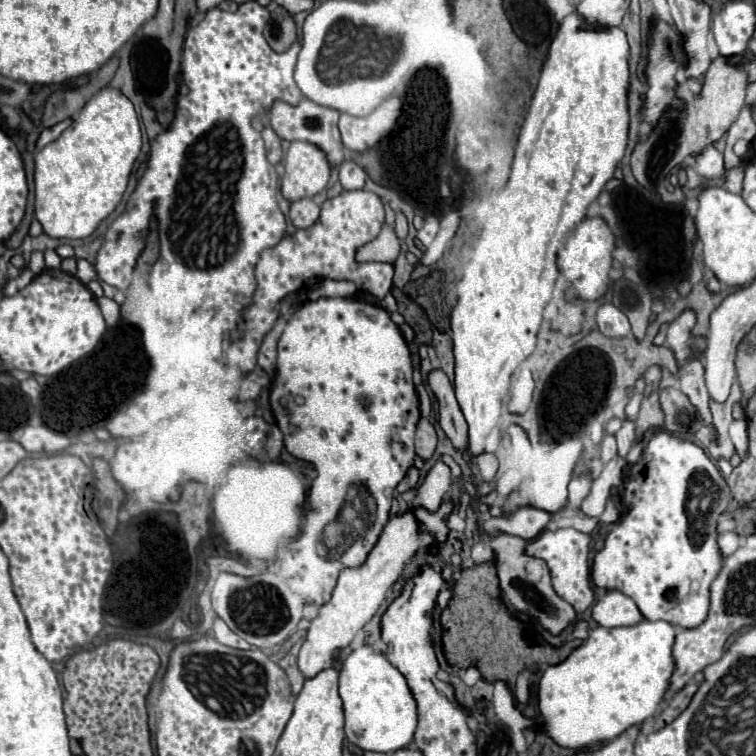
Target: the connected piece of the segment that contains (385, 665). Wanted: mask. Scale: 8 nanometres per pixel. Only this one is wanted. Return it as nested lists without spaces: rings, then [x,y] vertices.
[[[362,645],[360,649],[350,651],[340,665],[340,699],[344,701],[346,715],[346,737],[350,743],[358,745],[362,751],[378,751],[378,753],[394,753],[406,747],[414,739],[416,731],[416,701],[404,679],[404,675],[392,667],[392,663],[382,655],[374,653],[372,647]]]

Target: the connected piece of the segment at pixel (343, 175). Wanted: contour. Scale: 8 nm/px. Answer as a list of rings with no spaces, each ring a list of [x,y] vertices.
[[[344,161],[340,165],[340,171],[338,171],[338,177],[340,177],[340,183],[344,189],[364,189],[364,181],[366,181],[366,173],[362,167],[358,167],[354,161]]]

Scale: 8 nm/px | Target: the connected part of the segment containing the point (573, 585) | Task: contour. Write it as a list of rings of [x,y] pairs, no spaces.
[[[558,529],[558,531],[546,531],[540,533],[530,545],[528,545],[528,555],[542,557],[548,563],[550,575],[552,575],[552,585],[554,591],[568,601],[576,613],[582,613],[588,609],[594,601],[594,593],[590,587],[590,567],[588,567],[588,551],[590,551],[590,535],[584,535],[576,529]]]

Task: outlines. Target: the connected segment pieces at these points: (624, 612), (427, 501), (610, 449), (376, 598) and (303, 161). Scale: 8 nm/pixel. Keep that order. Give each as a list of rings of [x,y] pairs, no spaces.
[[[608,591],[594,607],[592,617],[600,627],[630,627],[642,621],[636,603],[620,591]]]
[[[436,461],[436,465],[430,469],[428,477],[418,489],[418,497],[414,501],[414,507],[422,505],[428,511],[436,511],[442,503],[442,499],[448,495],[450,489],[450,469],[442,461]]]
[[[606,435],[602,439],[602,455],[600,455],[600,459],[604,463],[608,463],[612,457],[616,457],[616,439],[614,439],[614,435]]]
[[[404,511],[402,515],[386,523],[376,547],[370,551],[362,567],[340,571],[338,583],[332,591],[332,599],[320,607],[316,619],[310,623],[306,641],[298,653],[298,667],[304,673],[304,677],[314,677],[322,669],[336,665],[334,653],[346,649],[352,643],[354,635],[374,617],[388,589],[392,589],[396,579],[402,575],[406,561],[416,553],[420,545],[420,537],[422,535],[418,531],[416,517],[410,511]]]
[[[292,141],[286,151],[284,167],[286,173],[282,177],[282,195],[288,201],[314,197],[328,185],[330,163],[326,153],[312,143]]]

